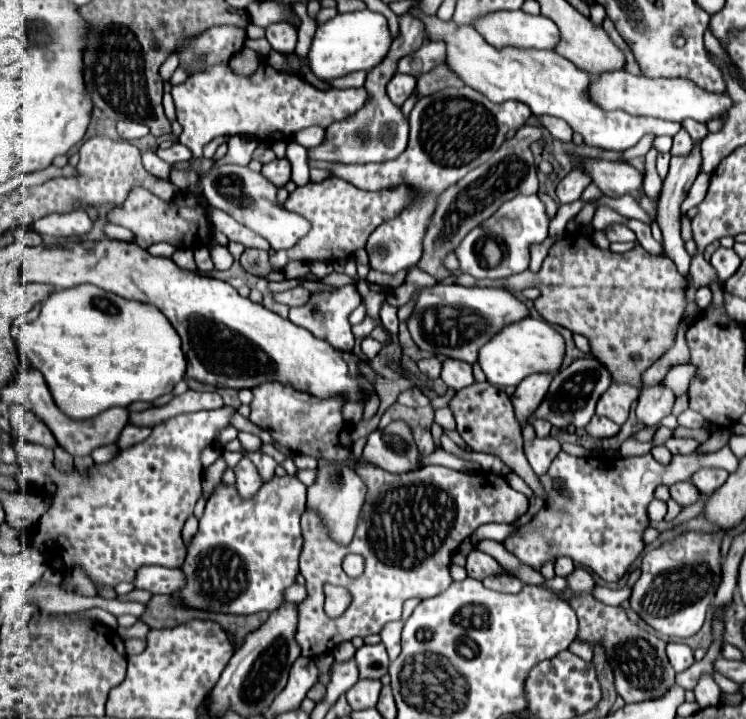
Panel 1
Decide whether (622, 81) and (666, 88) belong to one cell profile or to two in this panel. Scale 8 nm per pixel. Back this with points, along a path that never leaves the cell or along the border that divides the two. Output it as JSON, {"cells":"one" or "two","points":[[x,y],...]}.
{"cells":"one","points":[[620,96]]}

